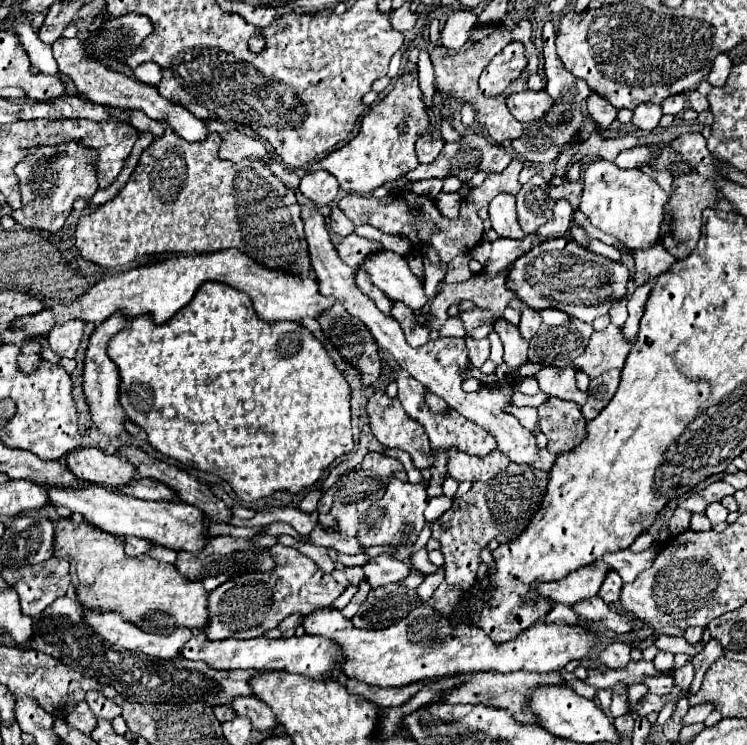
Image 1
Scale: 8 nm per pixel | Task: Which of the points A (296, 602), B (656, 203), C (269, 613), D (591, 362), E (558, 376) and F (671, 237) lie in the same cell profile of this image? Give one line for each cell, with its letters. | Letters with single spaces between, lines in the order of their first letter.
A C
B
D
E
F

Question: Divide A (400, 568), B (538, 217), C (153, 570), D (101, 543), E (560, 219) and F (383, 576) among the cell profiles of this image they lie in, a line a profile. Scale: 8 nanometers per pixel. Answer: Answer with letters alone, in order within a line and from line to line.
A F
B
C D
E

